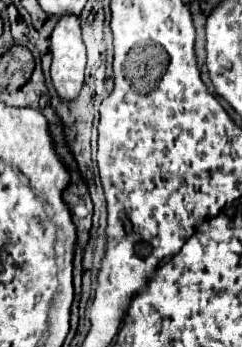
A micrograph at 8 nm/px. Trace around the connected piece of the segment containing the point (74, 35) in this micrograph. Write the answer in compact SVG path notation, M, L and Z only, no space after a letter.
M61 17L51 35L51 79L61 101L73 101L83 87L85 45L81 39L79 17Z

